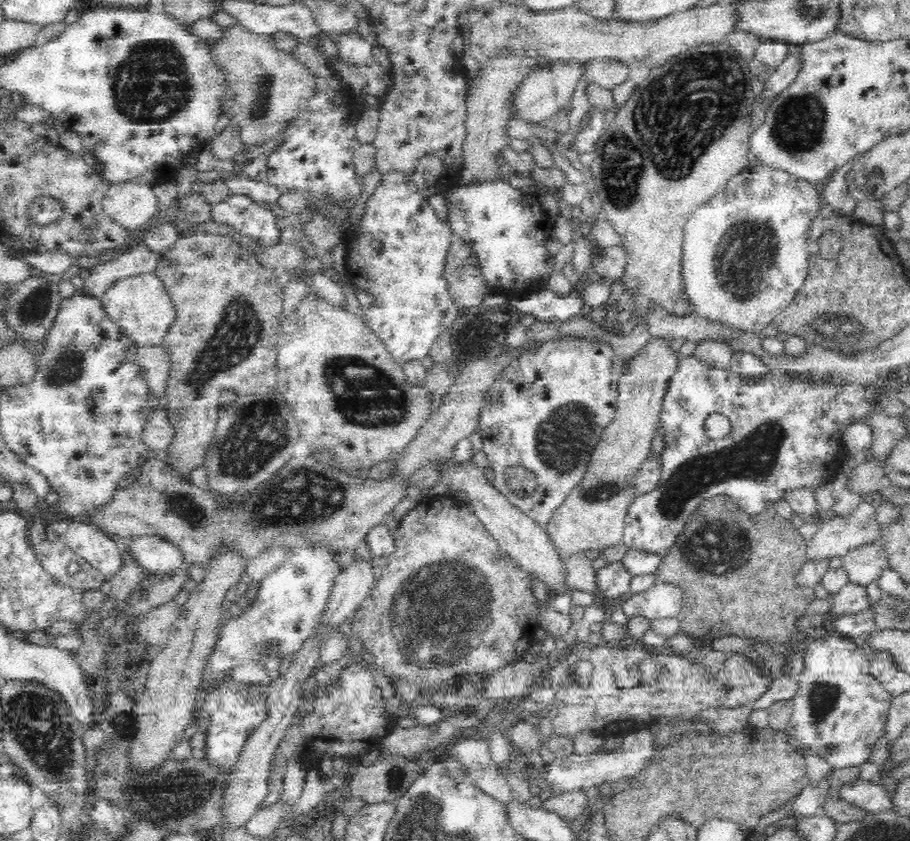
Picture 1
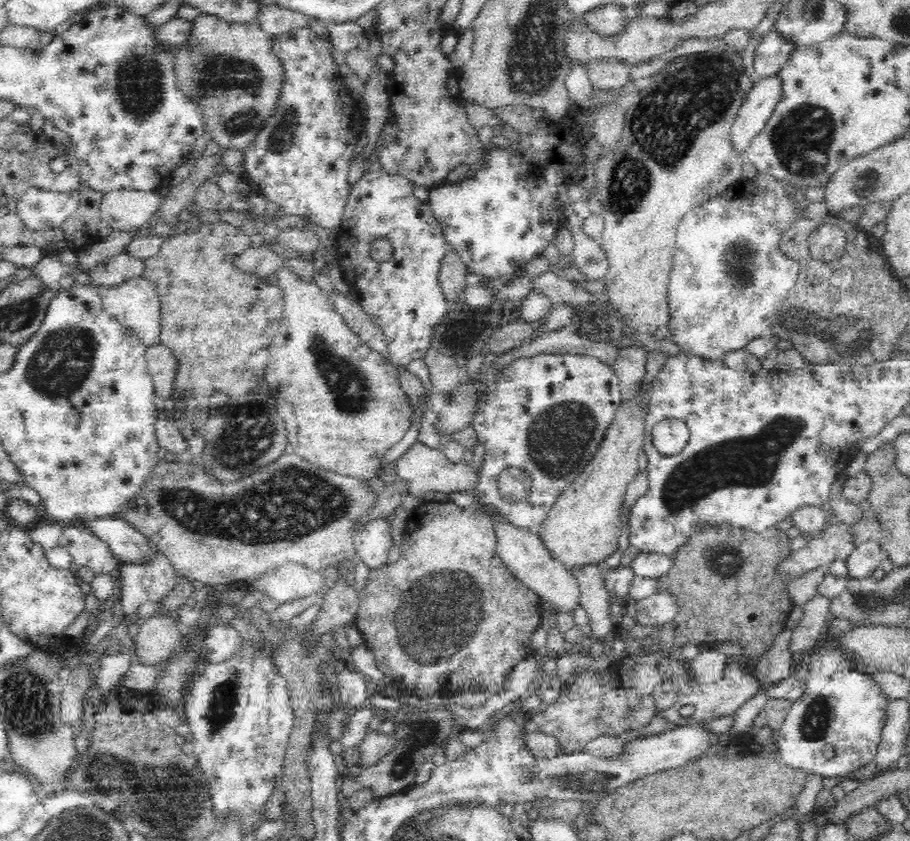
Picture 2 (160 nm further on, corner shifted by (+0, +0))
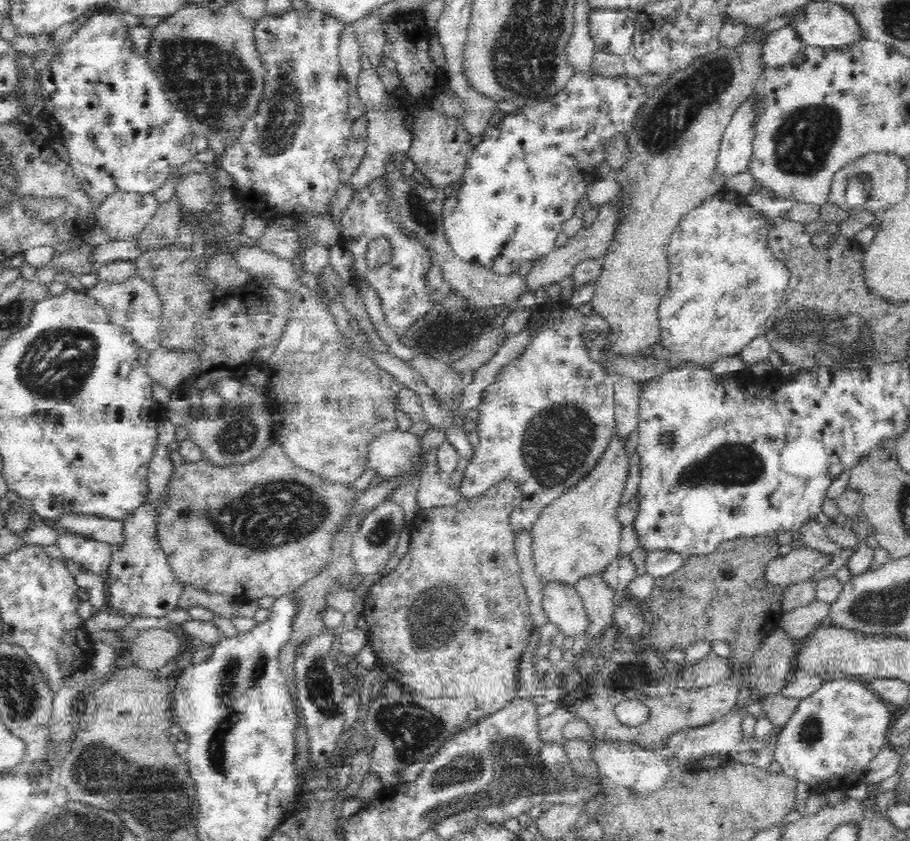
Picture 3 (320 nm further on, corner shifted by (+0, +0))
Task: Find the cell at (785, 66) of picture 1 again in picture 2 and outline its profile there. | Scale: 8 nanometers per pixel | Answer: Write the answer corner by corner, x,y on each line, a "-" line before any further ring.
777,74
764,77
748,93
730,132
735,152
744,152
752,139
765,127
782,98
782,89
783,80

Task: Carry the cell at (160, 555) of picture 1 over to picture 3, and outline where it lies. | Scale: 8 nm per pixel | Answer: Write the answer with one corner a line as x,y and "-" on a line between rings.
64,514
56,520
61,530
80,533
90,539
109,544
113,550
120,550
126,544
124,521
100,518
94,514

